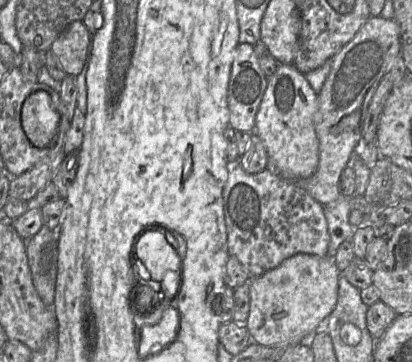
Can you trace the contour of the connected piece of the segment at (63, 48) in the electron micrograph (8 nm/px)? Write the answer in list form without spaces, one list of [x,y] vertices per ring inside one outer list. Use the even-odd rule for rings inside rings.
[[[74,21],[50,47],[63,70],[72,77],[79,75],[87,63],[92,33],[82,21]]]

